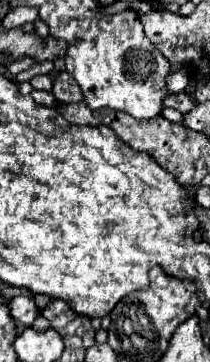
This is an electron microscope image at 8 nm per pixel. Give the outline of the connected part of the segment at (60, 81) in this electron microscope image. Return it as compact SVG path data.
M59 70L53 82L53 94L59 102L81 102L83 92L81 86L75 82L75 78L67 70Z

